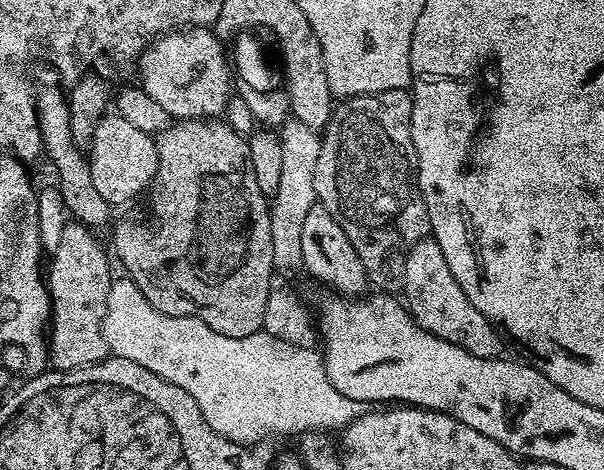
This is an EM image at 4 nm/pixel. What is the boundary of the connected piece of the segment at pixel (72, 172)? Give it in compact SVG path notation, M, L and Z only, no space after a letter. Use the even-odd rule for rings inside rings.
M46 85L36 93L36 108L38 110L38 126L42 136L42 148L45 156L50 156L54 169L58 172L56 186L63 203L66 204L69 216L82 225L95 231L101 230L101 225L109 226L112 221L112 207L104 199L100 199L100 191L92 184L92 171L87 154L72 139L72 123L70 122L70 103L65 92L61 93L54 85Z

